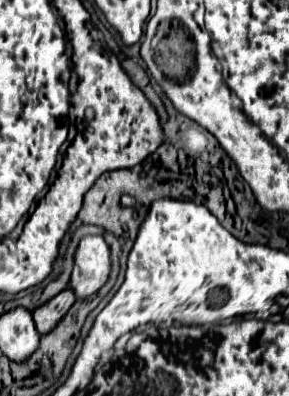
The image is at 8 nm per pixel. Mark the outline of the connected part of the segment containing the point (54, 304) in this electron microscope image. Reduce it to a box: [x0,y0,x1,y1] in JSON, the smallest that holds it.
[32,289,76,335]

